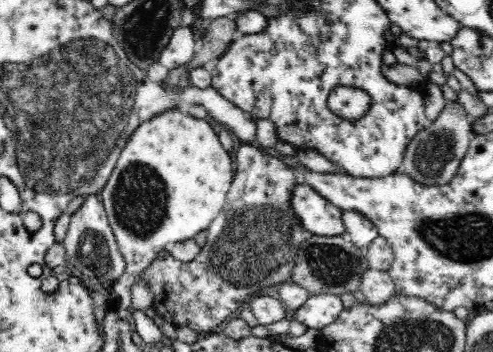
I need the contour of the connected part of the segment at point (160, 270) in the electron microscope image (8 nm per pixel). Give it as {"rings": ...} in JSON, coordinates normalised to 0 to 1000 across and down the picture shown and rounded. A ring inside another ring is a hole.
{"rings":[[[503,406],[485,418],[479,466],[458,582],[424,636],[422,673],[404,724],[387,744],[367,744],[333,710],[282,778],[280,793],[294,801],[312,838],[306,881],[357,932],[379,926],[402,946],[426,946],[465,895],[473,895],[481,875],[497,869],[505,858],[501,844],[511,849],[519,830],[538,815],[584,798],[598,747],[604,747],[600,727],[609,722],[613,690],[631,668],[619,659],[590,597],[586,565],[598,531],[594,477],[574,463],[570,446]]]}

